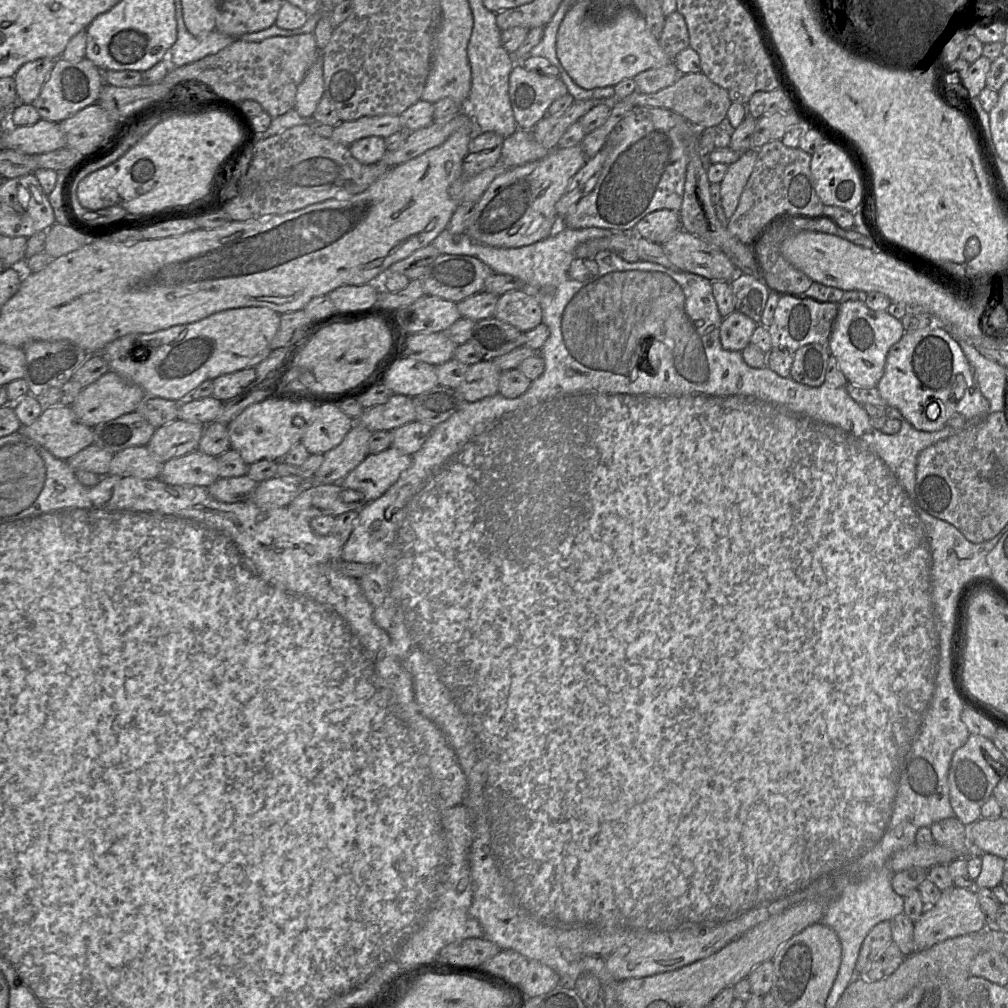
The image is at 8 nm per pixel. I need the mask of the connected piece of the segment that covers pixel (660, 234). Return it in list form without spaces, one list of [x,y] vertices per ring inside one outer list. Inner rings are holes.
[[[661,209],[642,218],[635,225],[633,232],[650,242],[663,244],[680,229],[680,212]]]

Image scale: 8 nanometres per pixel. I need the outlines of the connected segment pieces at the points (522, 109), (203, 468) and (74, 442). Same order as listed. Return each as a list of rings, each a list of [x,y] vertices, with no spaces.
[[[516,63],[509,77],[509,97],[518,129],[531,130],[547,115],[550,105],[568,94],[559,76],[526,70]]]
[[[195,450],[165,462],[159,478],[170,485],[208,487],[219,479],[218,458]]]
[[[44,406],[40,416],[20,431],[66,461],[93,444],[93,428],[80,422],[71,406]]]

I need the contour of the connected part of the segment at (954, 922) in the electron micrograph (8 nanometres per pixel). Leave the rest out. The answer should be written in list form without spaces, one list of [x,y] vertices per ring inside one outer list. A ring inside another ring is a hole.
[[[953,886],[942,891],[938,902],[926,908],[921,917],[914,922],[915,952],[924,951],[932,946],[957,936],[979,933],[988,928],[988,918],[982,911],[974,889]]]

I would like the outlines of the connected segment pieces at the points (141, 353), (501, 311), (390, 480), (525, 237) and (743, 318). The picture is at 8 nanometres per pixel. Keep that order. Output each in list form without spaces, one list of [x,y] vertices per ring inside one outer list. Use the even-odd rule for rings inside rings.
[[[232,308],[154,333],[127,334],[108,343],[100,353],[109,371],[141,387],[146,397],[182,402],[202,382],[255,367],[266,359],[279,326],[280,314],[270,308]]]
[[[521,290],[499,296],[494,318],[515,326],[522,333],[542,323],[543,313],[539,302]]]
[[[390,447],[379,453],[369,454],[336,483],[360,491],[368,503],[382,496],[411,463],[412,456]]]
[[[577,145],[555,148],[541,160],[506,170],[492,181],[476,203],[464,234],[477,243],[499,248],[520,248],[548,238],[560,226],[556,203],[586,162],[581,145]]]
[[[734,311],[724,318],[720,326],[720,342],[728,351],[741,352],[750,344],[750,339],[758,324],[745,314]]]

